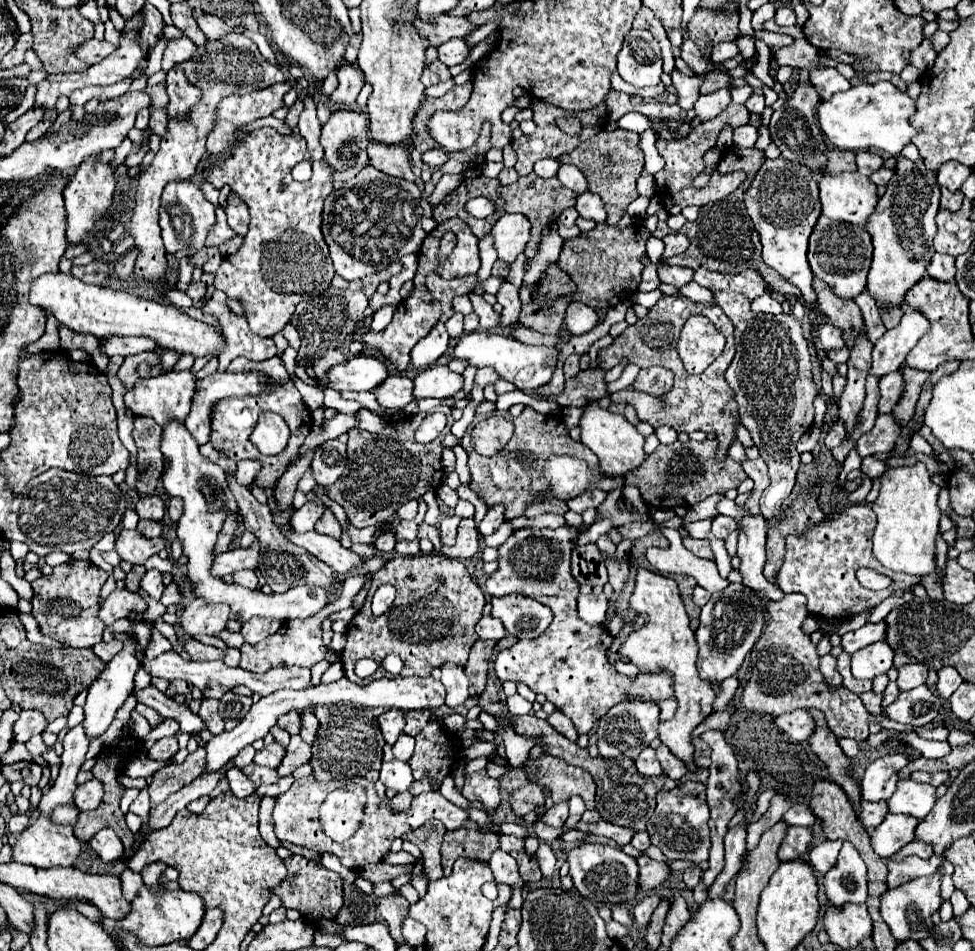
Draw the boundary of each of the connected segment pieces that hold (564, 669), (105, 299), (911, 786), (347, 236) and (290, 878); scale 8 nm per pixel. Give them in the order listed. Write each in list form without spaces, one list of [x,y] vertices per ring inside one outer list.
[[[571,525],[559,529],[517,529],[499,545],[499,569],[489,575],[485,587],[491,597],[519,593],[551,607],[555,619],[547,631],[533,641],[517,641],[513,647],[501,651],[495,661],[495,673],[501,681],[523,681],[531,691],[543,693],[559,711],[563,711],[579,735],[589,735],[595,721],[599,721],[613,705],[627,697],[639,701],[665,701],[673,697],[673,681],[667,669],[655,673],[639,671],[637,677],[617,673],[607,661],[607,647],[611,635],[603,625],[589,625],[577,615],[579,583],[571,573],[571,553],[577,547],[579,531]]]
[[[45,273],[35,279],[31,287],[29,301],[37,307],[43,307],[47,313],[53,313],[59,323],[67,325],[77,333],[91,333],[99,339],[105,337],[147,337],[159,345],[163,351],[177,351],[179,355],[193,357],[217,357],[223,351],[223,333],[203,321],[191,319],[181,313],[175,305],[143,299],[125,291],[105,289],[97,285],[85,285],[71,273]]]
[[[901,779],[887,805],[889,813],[905,813],[917,819],[925,819],[935,807],[935,801],[935,787],[917,783],[913,779]]]
[[[367,165],[325,201],[321,229],[337,275],[347,281],[363,279],[381,273],[403,255],[419,253],[419,245],[423,245],[423,237],[427,237],[421,219],[423,207],[419,187]]]
[[[291,855],[289,859],[285,859],[285,865],[287,865],[287,879],[273,889],[273,893],[283,901],[283,905],[287,909],[301,911],[301,915],[309,921],[317,921],[321,917],[335,919],[343,905],[343,889],[341,889],[343,879],[337,873],[325,869],[321,863],[307,861],[301,855]]]

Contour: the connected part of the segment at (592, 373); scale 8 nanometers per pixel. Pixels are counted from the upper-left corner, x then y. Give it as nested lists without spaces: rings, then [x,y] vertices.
[[[587,369],[581,371],[577,377],[565,383],[565,389],[559,397],[553,397],[561,407],[579,407],[601,397],[609,395],[605,371],[603,369]]]

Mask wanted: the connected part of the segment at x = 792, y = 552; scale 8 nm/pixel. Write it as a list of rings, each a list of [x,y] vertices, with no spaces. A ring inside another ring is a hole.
[[[849,505],[817,529],[811,529],[805,535],[787,537],[785,563],[777,575],[779,589],[783,589],[785,593],[803,593],[807,597],[807,611],[811,615],[845,619],[845,615],[857,615],[875,609],[883,599],[887,599],[897,589],[905,589],[919,583],[919,577],[893,573],[879,565],[879,561],[875,561],[871,551],[871,521],[875,521],[875,513],[869,505]],[[861,567],[869,567],[877,573],[891,577],[891,587],[883,591],[865,589],[855,575]]]

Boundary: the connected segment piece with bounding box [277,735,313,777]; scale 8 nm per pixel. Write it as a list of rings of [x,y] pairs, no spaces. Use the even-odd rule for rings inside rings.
[[[291,735],[291,743],[287,747],[287,755],[283,757],[283,763],[279,765],[277,773],[279,775],[291,775],[297,767],[309,763],[313,757],[313,751],[311,751],[311,743],[305,743],[299,735]]]

